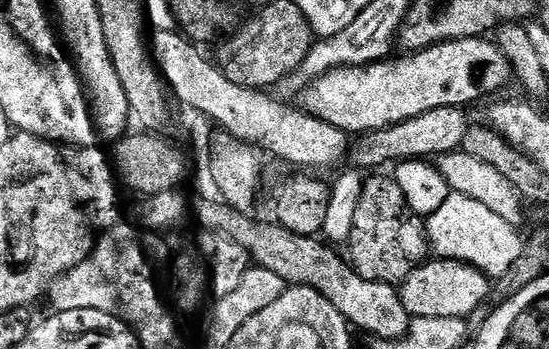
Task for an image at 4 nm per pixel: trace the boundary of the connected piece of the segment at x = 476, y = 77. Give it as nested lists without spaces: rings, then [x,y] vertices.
[[[483,38],[442,42],[430,46],[428,50],[417,50],[403,57],[407,58],[396,57],[394,60],[374,62],[368,66],[342,66],[329,71],[319,79],[312,80],[298,94],[298,105],[306,114],[312,114],[317,120],[325,120],[325,124],[333,124],[333,128],[341,128],[349,136],[366,136],[374,134],[376,130],[388,130],[390,126],[396,126],[405,120],[413,120],[413,116],[433,112],[433,108],[470,107],[470,102],[477,101],[482,94],[497,93],[513,78],[511,62],[499,51],[494,41]]]

